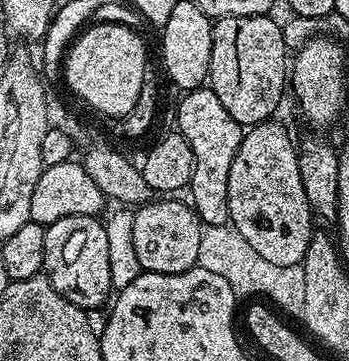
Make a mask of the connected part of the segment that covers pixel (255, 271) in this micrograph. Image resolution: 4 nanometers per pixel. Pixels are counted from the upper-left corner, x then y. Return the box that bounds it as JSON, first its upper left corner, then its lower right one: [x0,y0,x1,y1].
[197,224,305,319]

